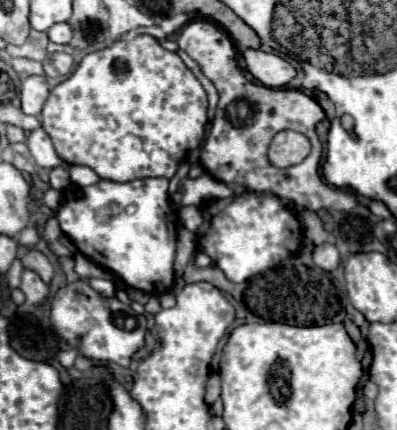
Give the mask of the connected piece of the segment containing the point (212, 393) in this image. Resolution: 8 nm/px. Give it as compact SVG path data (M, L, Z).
M212 372L208 378L208 386L206 386L206 402L214 404L218 396L220 396L220 374Z

